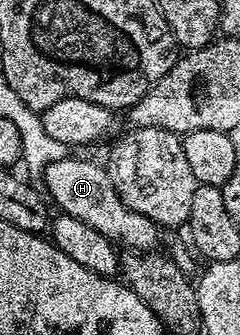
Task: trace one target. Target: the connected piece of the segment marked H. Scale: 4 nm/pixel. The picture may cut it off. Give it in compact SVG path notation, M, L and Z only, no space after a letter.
M57 159L45 167L45 187L44 190L55 207L57 202L58 212L79 217L79 221L103 233L103 237L107 237L114 245L122 248L125 246L125 249L133 253L149 253L156 248L153 246L156 245L159 234L157 224L143 217L143 213L135 213L123 205L119 193L115 193L115 185L111 185L108 171L100 162L92 163L89 159Z

